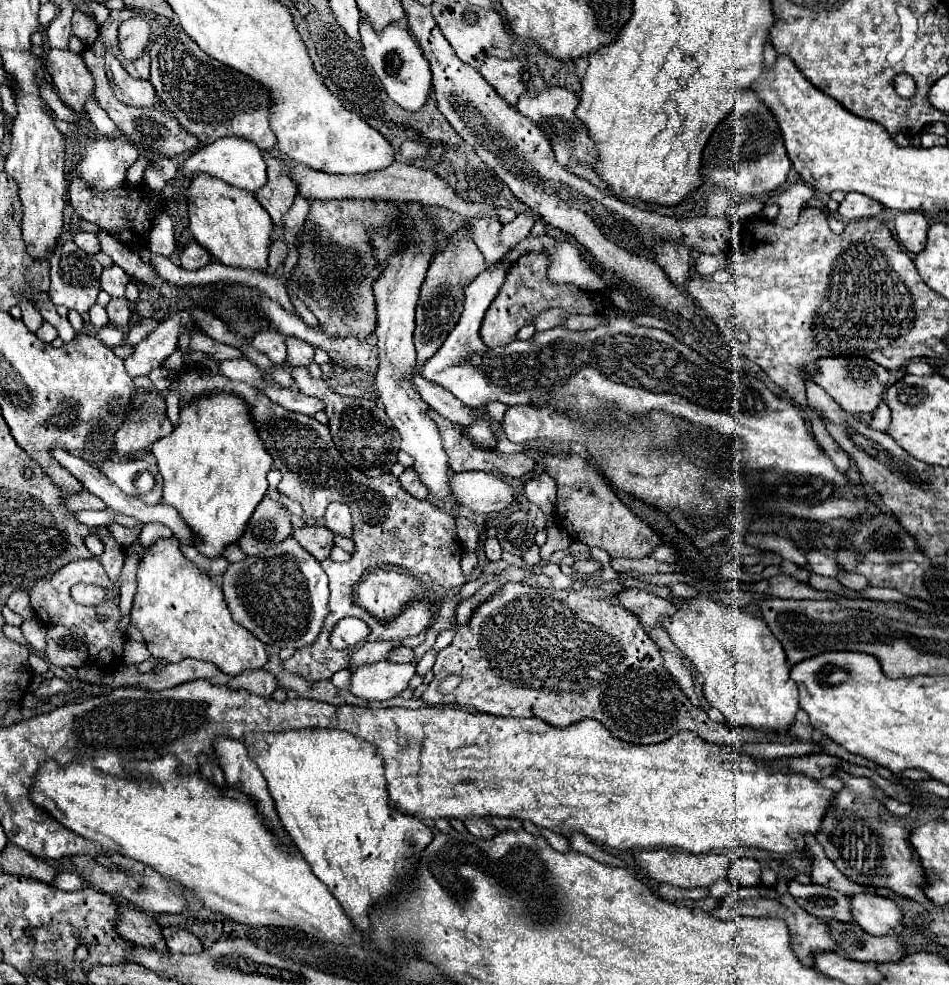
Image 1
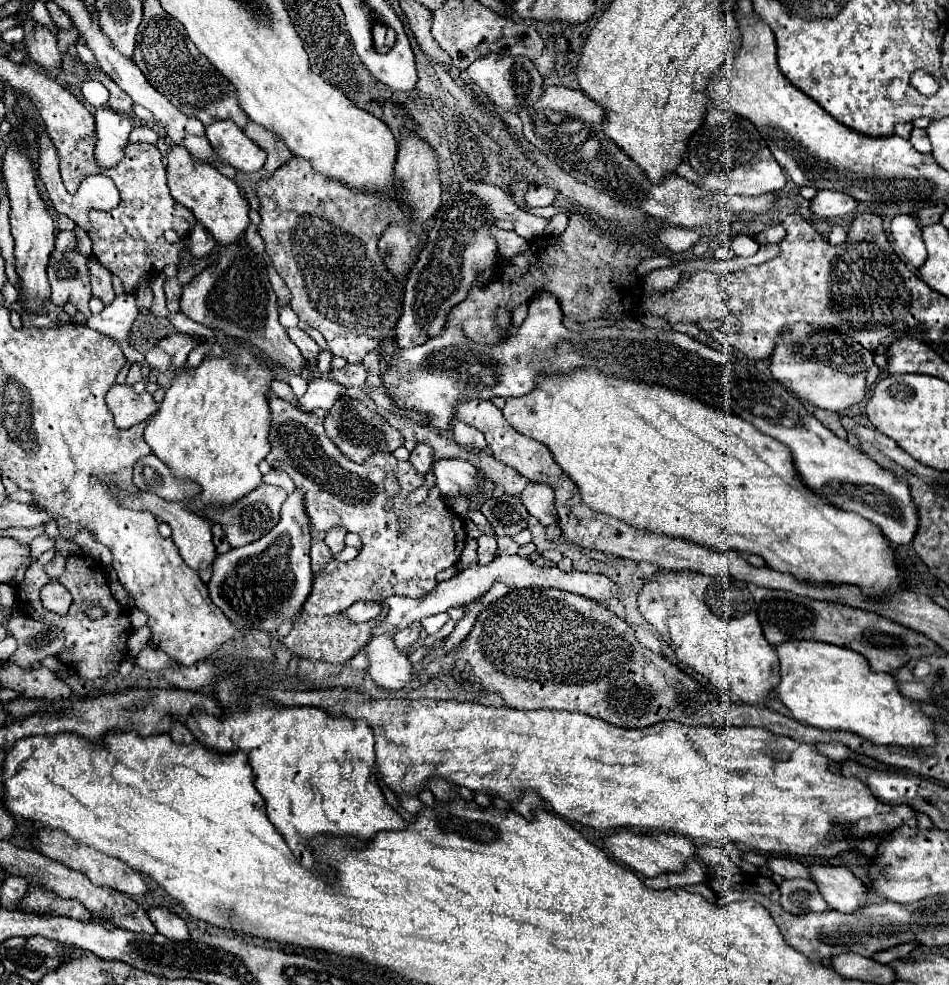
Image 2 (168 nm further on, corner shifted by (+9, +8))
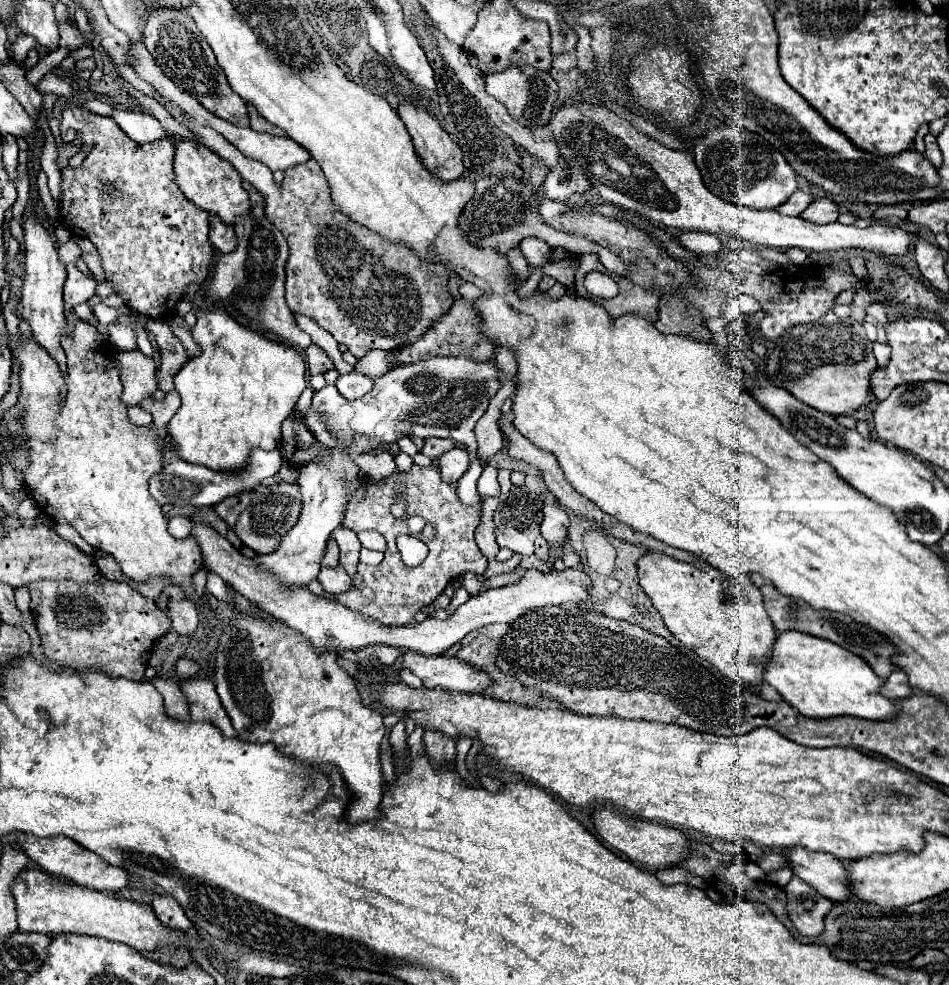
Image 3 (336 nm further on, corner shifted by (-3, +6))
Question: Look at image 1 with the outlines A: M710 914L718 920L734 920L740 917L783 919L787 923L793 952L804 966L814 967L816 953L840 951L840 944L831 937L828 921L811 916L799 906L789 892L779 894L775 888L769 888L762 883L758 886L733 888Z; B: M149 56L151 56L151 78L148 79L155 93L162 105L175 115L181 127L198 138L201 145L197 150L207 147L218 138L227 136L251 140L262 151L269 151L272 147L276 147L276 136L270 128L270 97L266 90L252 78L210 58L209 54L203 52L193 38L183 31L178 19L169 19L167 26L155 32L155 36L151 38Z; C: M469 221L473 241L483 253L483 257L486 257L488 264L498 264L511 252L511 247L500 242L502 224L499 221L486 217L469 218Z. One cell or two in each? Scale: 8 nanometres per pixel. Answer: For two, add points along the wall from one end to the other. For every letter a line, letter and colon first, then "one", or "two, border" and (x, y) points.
A: one
B: one
C: one

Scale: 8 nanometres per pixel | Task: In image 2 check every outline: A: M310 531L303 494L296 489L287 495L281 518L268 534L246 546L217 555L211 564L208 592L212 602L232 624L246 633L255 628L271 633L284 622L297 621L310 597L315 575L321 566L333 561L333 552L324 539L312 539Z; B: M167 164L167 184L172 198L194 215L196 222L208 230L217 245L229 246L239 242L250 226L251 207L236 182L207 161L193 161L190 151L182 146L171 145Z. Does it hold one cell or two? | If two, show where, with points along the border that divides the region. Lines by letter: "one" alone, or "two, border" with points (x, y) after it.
A: two, border (312, 539), (310, 541), (310, 567), (314, 575)
B: one

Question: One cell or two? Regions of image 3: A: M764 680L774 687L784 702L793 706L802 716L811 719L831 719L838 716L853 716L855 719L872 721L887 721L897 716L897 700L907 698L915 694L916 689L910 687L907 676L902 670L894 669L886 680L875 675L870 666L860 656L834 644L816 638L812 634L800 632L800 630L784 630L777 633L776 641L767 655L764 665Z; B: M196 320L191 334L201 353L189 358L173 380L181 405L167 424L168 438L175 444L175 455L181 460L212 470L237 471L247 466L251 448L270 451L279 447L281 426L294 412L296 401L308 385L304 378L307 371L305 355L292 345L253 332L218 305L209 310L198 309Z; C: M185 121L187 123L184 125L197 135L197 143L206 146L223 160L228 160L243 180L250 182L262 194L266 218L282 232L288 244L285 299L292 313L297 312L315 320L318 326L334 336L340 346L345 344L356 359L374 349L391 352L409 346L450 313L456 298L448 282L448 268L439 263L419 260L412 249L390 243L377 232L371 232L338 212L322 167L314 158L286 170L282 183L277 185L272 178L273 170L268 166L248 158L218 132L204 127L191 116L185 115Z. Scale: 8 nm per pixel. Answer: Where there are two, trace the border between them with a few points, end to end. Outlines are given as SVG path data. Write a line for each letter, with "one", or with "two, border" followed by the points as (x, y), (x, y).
A: two, border (883, 681), (878, 690), (895, 702)
B: one
C: one

